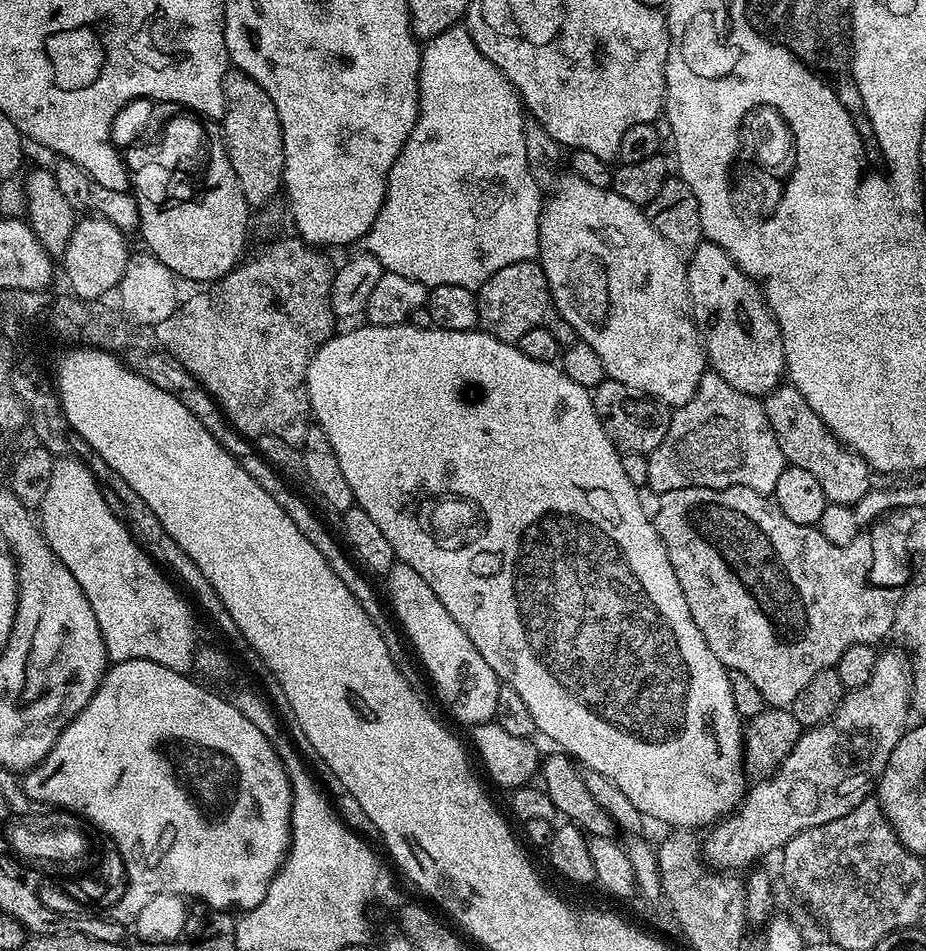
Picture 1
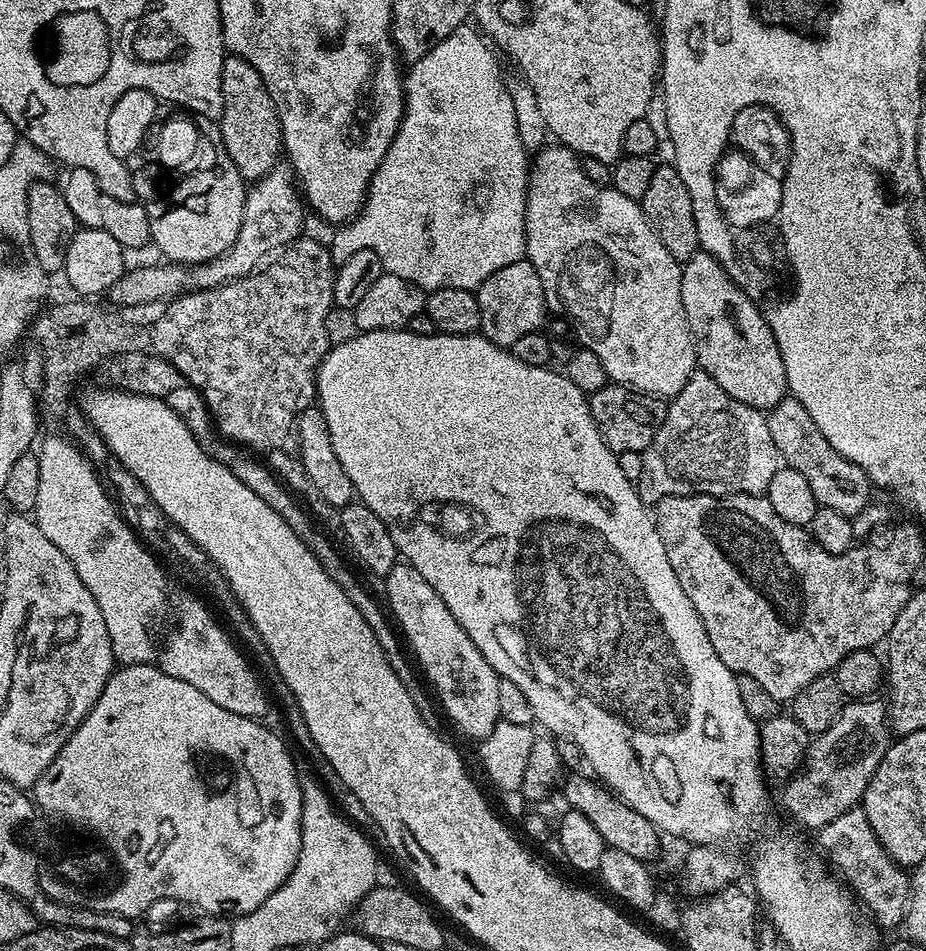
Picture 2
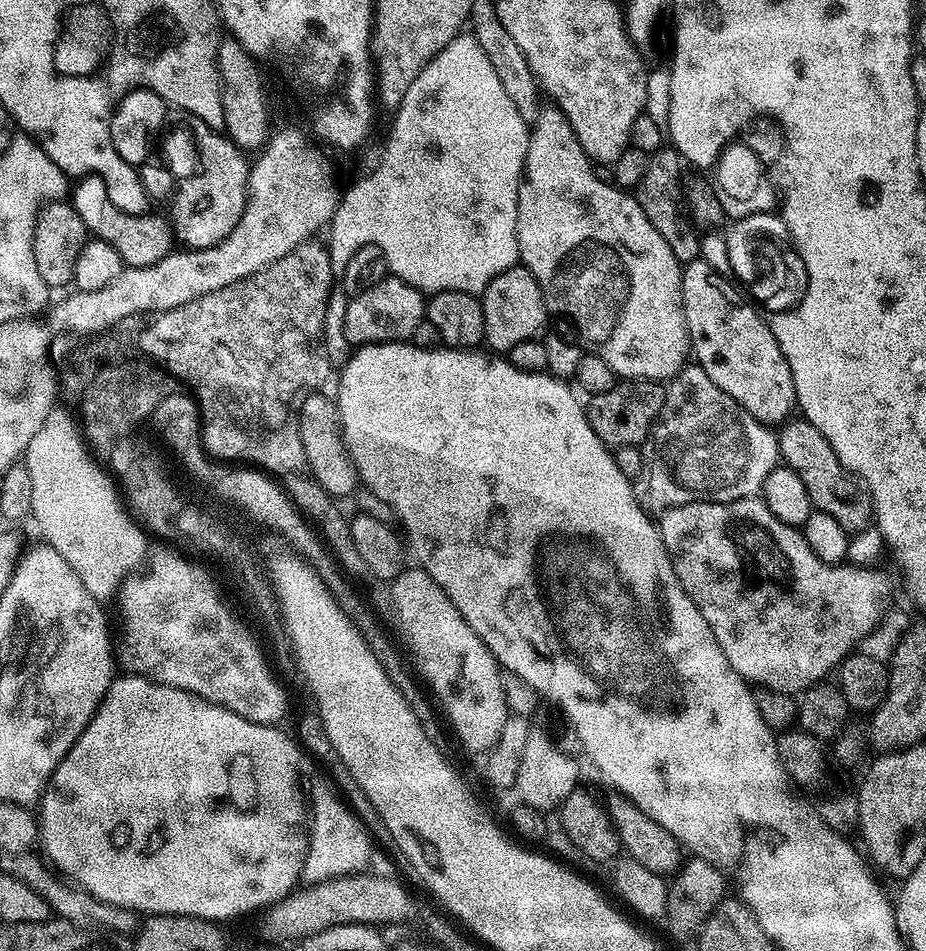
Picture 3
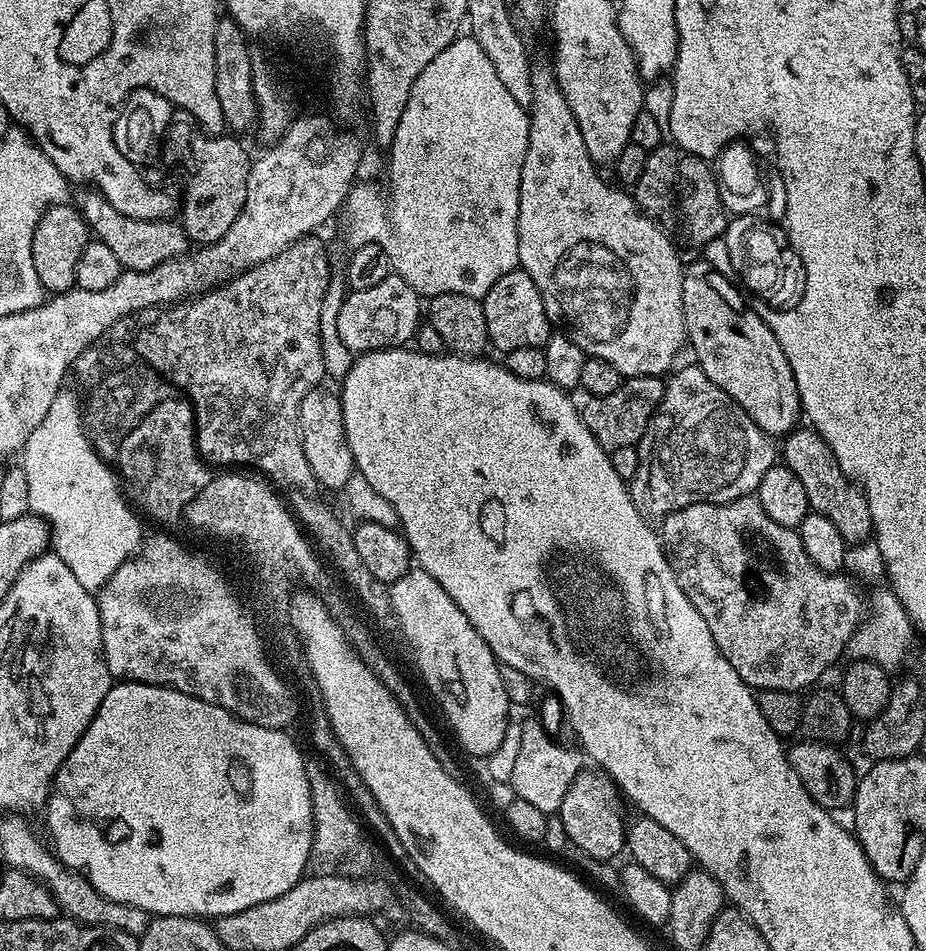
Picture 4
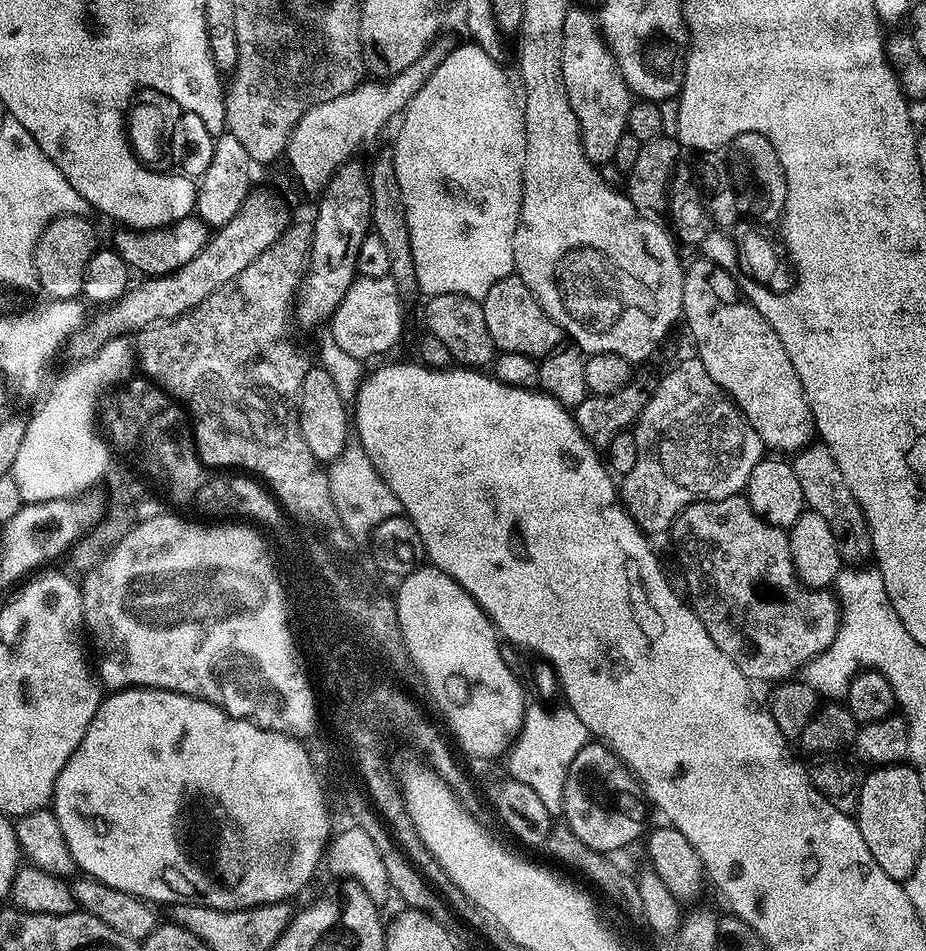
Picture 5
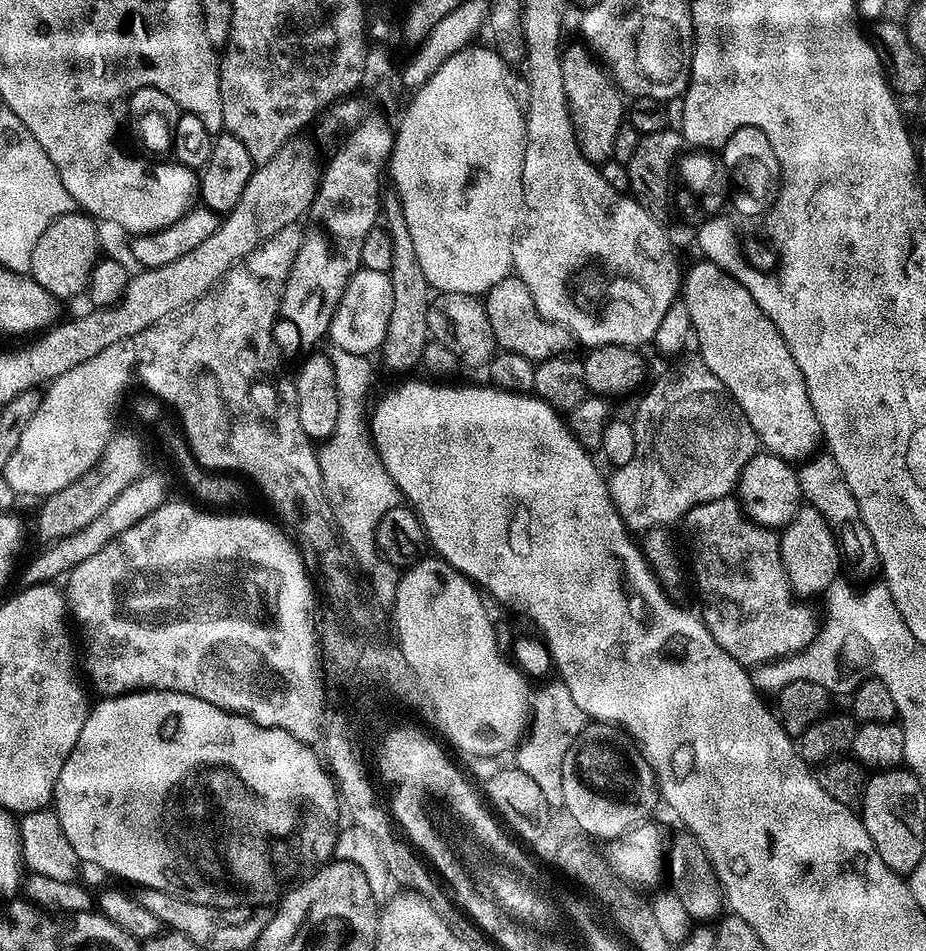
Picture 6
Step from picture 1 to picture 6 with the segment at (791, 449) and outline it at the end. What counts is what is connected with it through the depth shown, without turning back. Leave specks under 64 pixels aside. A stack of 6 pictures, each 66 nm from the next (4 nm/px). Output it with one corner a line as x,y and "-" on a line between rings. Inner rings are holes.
813,454
796,468
796,477
803,503
826,518
826,526
830,526
832,537
836,539
843,563
860,572
875,573
878,561
874,538
870,538
870,530
866,530
866,522
862,522
858,502
854,502
854,494
850,494
850,486
846,486
846,478
842,478
838,462
827,454

